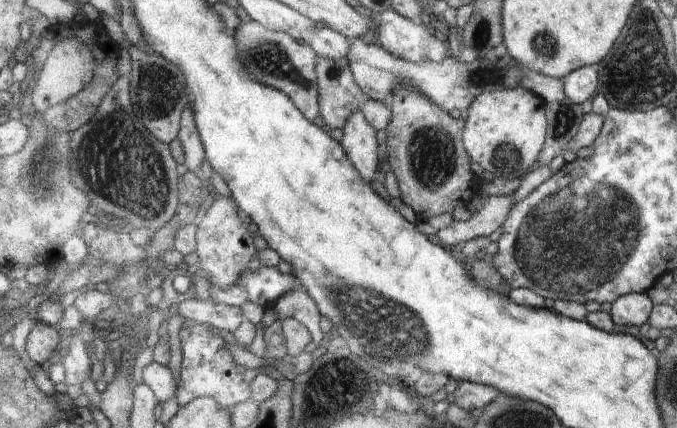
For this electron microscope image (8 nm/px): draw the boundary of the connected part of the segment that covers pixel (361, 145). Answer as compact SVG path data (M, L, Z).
M362 108L352 112L347 124L344 124L341 143L344 152L351 158L352 164L364 176L364 180L372 180L372 175L378 169L378 139L376 130L364 118Z

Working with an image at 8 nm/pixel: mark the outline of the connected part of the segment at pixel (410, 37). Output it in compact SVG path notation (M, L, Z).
M388 8L380 16L376 43L396 58L411 63L426 62L426 54L420 50L422 34L422 21L410 20Z

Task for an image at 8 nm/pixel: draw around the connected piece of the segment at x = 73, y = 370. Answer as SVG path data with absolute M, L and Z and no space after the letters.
M75 331L64 345L69 347L69 353L64 358L68 373L68 384L78 384L82 387L85 382L91 382L93 363L84 338Z

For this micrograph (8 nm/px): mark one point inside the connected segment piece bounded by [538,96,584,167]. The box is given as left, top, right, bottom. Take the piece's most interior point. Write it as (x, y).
(564, 117)

